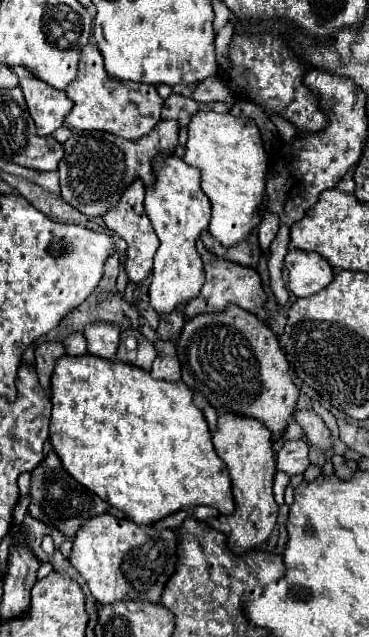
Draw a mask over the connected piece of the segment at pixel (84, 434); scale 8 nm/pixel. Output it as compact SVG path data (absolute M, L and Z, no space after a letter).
M88 353L60 357L52 375L52 419L50 441L64 469L100 499L122 511L138 525L156 521L188 507L210 505L230 515L236 509L230 475L216 455L212 433L202 411L192 401L192 391L182 383L158 381L150 373L122 361L104 361Z

